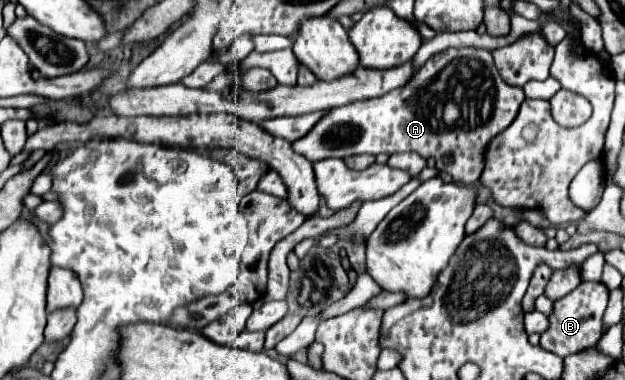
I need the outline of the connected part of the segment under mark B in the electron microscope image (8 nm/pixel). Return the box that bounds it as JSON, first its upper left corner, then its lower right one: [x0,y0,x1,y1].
[540,282,608,358]

